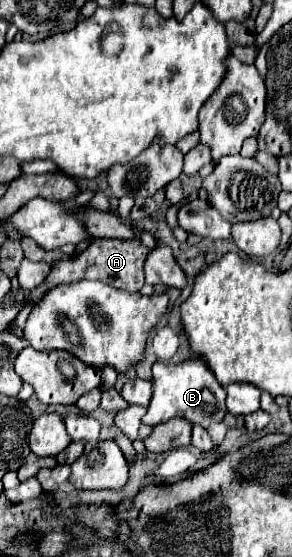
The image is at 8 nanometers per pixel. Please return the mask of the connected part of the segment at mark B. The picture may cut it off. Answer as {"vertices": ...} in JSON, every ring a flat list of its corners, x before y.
{"vertices":[[188,358,184,362,172,364,172,362,154,362,152,366,152,384,154,384,154,396,148,406,146,416,142,418,144,424,156,426,160,422,166,422,170,418,186,418,192,424,200,424,208,428,214,422,220,422,226,414,226,390,216,380,214,372,206,366,200,358]]}

